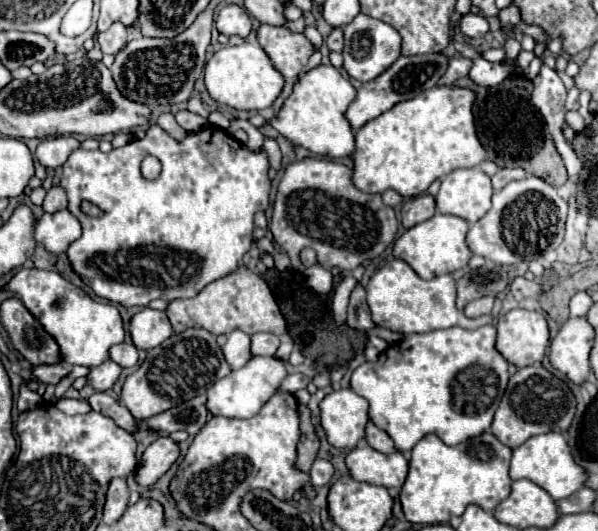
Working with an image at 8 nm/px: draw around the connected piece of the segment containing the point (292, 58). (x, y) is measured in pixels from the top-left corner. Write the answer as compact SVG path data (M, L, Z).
M260 24L256 38L284 78L296 78L312 54L310 40L288 26Z

